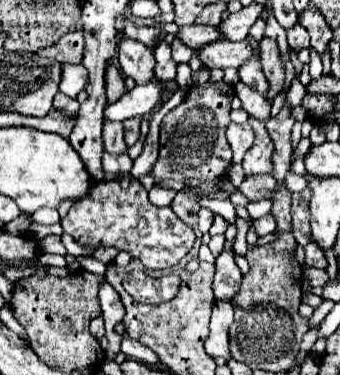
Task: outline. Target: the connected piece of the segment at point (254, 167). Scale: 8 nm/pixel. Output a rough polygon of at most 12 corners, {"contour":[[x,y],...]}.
{"contour":[[249,118],[255,144],[243,158],[245,176],[273,172],[273,142],[263,122]]}

